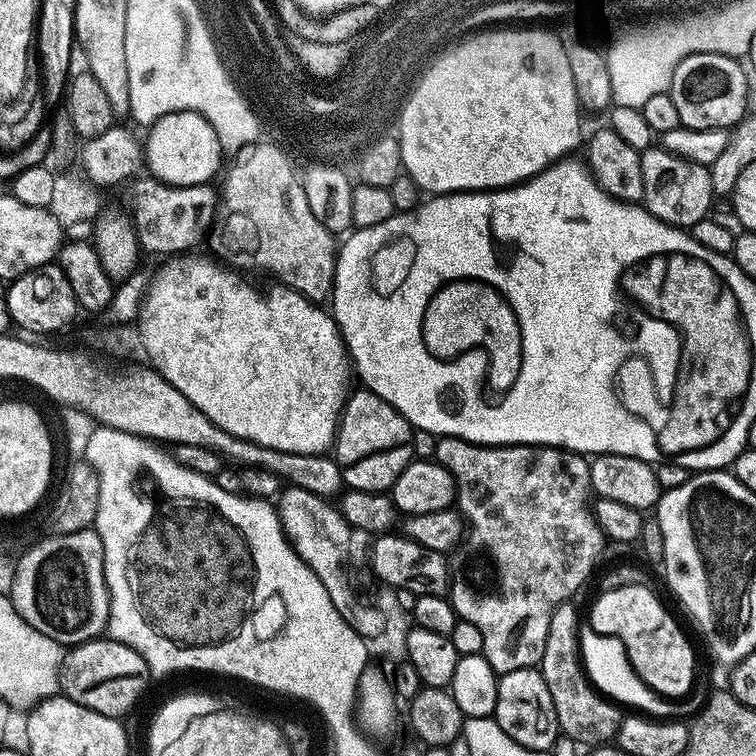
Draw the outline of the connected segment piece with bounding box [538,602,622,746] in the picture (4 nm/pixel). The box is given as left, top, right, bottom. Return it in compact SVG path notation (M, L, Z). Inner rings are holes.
M572 602L560 604L558 610L554 610L554 618L550 618L550 631L546 633L546 650L540 659L538 671L546 682L546 690L550 690L550 698L554 698L554 714L561 733L574 738L580 746L604 746L615 741L622 712L612 700L601 695L585 675L580 650L582 619L574 605Z

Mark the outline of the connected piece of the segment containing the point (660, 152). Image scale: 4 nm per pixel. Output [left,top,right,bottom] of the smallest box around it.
[641,146,714,230]

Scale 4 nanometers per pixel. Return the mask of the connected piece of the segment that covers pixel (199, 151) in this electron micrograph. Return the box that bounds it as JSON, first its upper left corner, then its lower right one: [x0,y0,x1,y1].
[142,112,222,188]

